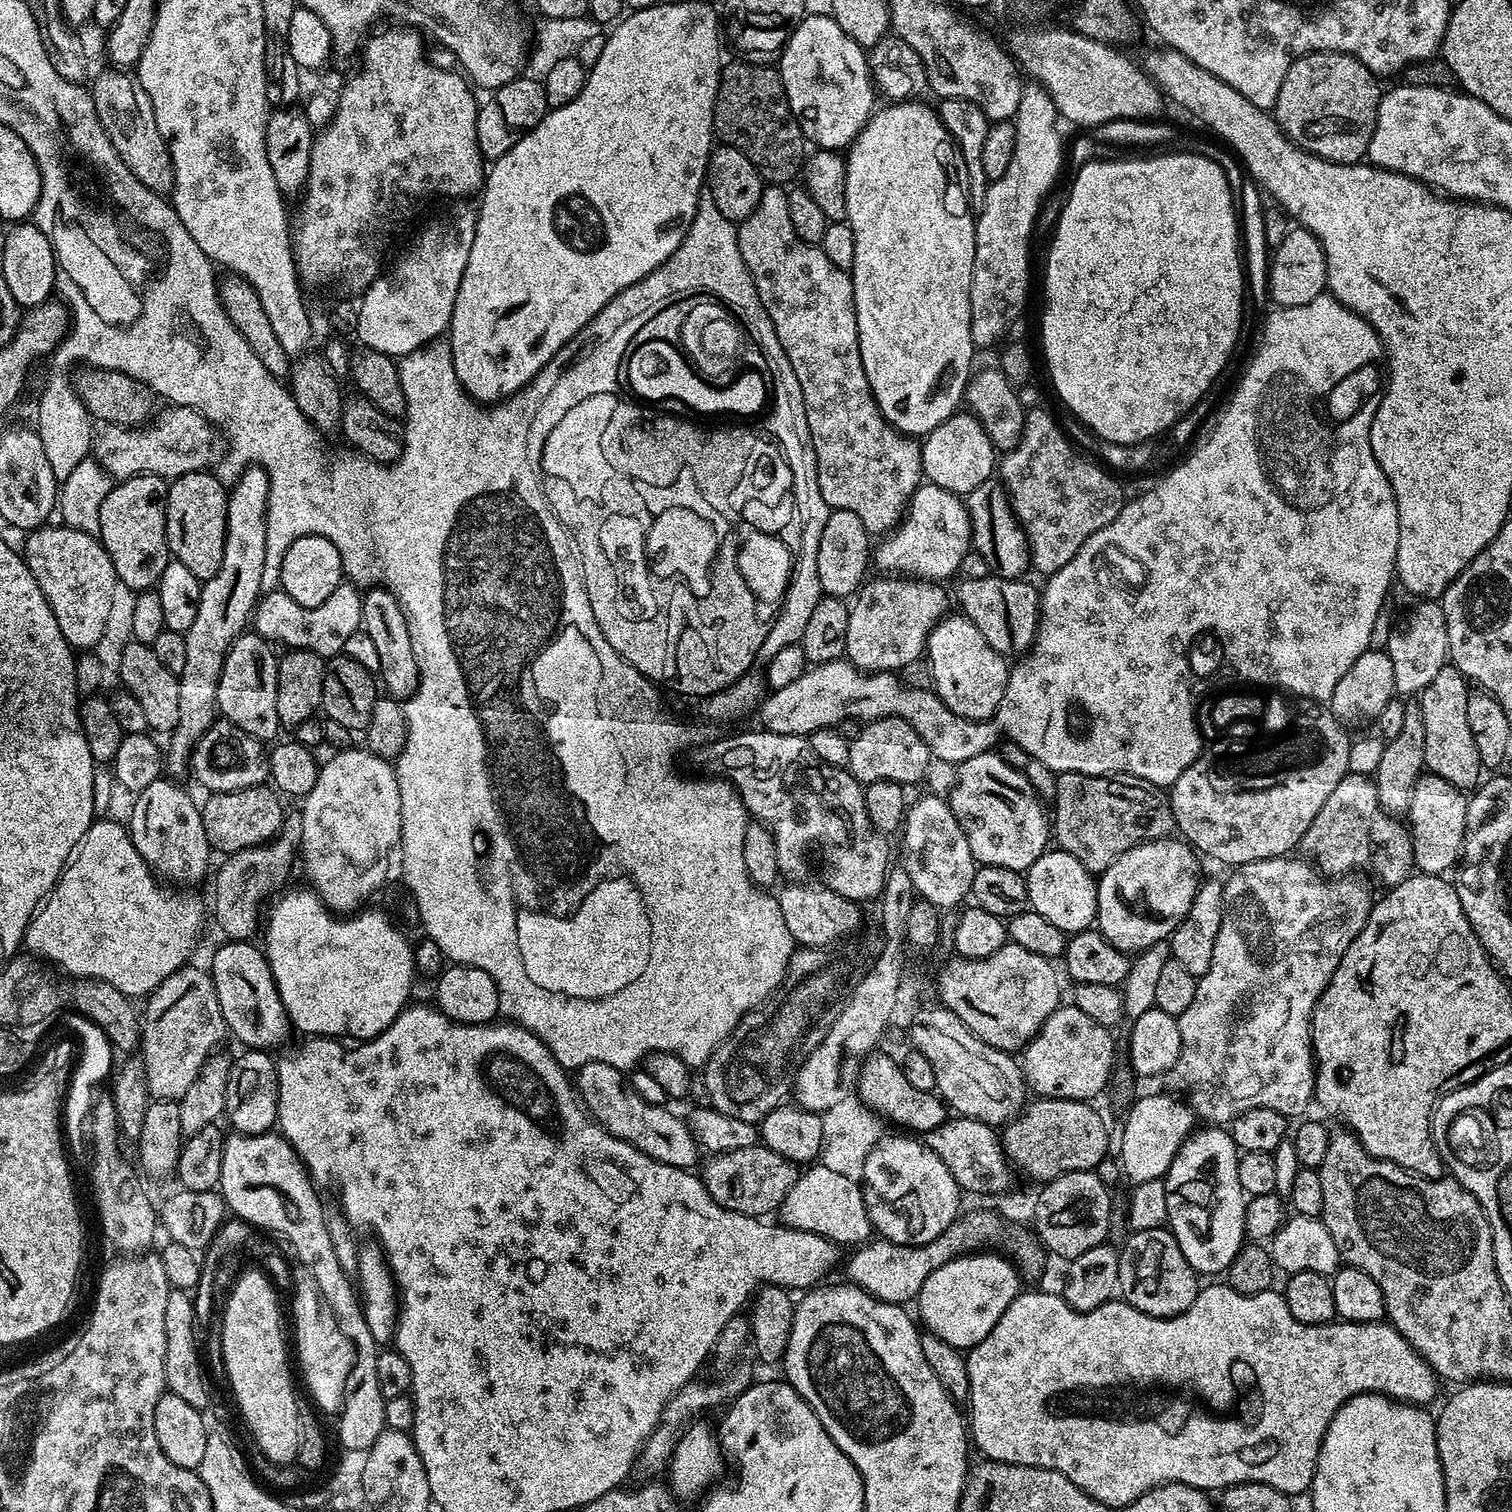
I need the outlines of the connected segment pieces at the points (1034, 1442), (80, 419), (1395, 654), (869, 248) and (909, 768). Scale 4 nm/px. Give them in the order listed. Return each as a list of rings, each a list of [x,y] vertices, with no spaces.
[[[1227,1283],[1201,1287],[1190,1310],[1180,1316],[1158,1318],[1142,1314],[1123,1298],[1113,1298],[1094,1310],[1078,1312],[1056,1292],[1021,1291],[1006,1306],[1006,1314],[998,1318],[998,1326],[982,1338],[973,1348],[967,1349],[968,1399],[966,1401],[966,1427],[971,1443],[981,1457],[1007,1464],[1021,1464],[1061,1472],[1074,1486],[1078,1486],[1090,1498],[1105,1504],[1110,1510],[1122,1510],[1142,1494],[1163,1484],[1185,1484],[1205,1490],[1223,1490],[1238,1483],[1265,1483],[1285,1495],[1296,1498],[1299,1492],[1307,1493],[1316,1473],[1322,1438],[1330,1426],[1330,1418],[1350,1398],[1363,1392],[1377,1392],[1417,1406],[1428,1406],[1436,1396],[1436,1371],[1416,1352],[1398,1329],[1387,1322],[1355,1324],[1340,1320],[1331,1324],[1303,1324],[1290,1314],[1283,1295],[1269,1290],[1258,1294],[1238,1294]]]
[[[54,373],[40,396],[40,413],[36,416],[34,427],[42,438],[42,450],[46,450],[50,470],[54,470],[54,478],[58,482],[68,479],[78,464],[93,451],[94,444],[90,436],[88,440],[88,424],[90,417],[86,406],[76,397],[76,389],[69,377],[67,380],[62,373]]]
[[[1422,600],[1401,621],[1395,623],[1387,637],[1387,654],[1394,667],[1397,693],[1417,695],[1430,684],[1448,660],[1449,635],[1446,634],[1445,614],[1434,600]]]
[[[892,102],[883,108],[877,107],[872,113],[872,117],[866,122],[864,129],[857,134],[854,142],[849,144],[846,149],[846,214],[848,215],[847,223],[850,230],[854,234],[854,262],[850,269],[852,285],[854,286],[854,310],[856,311],[856,321],[858,322],[858,346],[862,354],[862,370],[866,370],[866,382],[870,382],[870,390],[876,399],[878,410],[886,418],[886,422],[892,428],[896,428],[899,432],[903,432],[905,436],[913,438],[923,438],[932,432],[938,426],[942,426],[942,422],[946,422],[946,418],[953,416],[961,407],[964,400],[964,389],[967,388],[970,379],[970,373],[973,371],[972,352],[974,353],[974,345],[972,335],[970,334],[970,326],[972,319],[970,318],[970,286],[972,285],[972,275],[974,274],[974,250],[976,249],[976,222],[974,219],[974,209],[968,198],[968,171],[964,165],[962,154],[958,150],[958,146],[954,142],[954,138],[946,130],[946,126],[942,126],[940,121],[940,113],[935,107],[932,108],[928,104],[920,104],[924,102]]]
[[[887,716],[881,720],[867,721],[861,727],[858,738],[850,742],[847,771],[851,772],[853,778],[860,781],[861,785],[889,780],[911,786],[927,774],[931,764],[934,764],[932,751],[928,749],[918,730],[914,730],[914,726],[910,726],[910,722],[902,718]]]

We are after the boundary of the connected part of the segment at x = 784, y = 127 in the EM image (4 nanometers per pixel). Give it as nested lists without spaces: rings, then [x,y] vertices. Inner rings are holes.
[[[732,64],[728,68],[727,65],[720,73],[712,127],[723,143],[742,150],[742,154],[754,162],[758,174],[769,185],[784,186],[787,180],[801,175],[806,159],[804,132],[792,116],[782,78],[775,67]]]

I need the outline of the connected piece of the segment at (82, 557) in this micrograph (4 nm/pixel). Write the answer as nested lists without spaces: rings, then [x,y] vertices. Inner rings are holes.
[[[45,526],[27,533],[28,541],[22,547],[34,582],[42,590],[54,618],[62,630],[62,638],[74,650],[92,650],[104,636],[108,619],[112,616],[112,603],[116,600],[118,581],[116,571],[103,544],[95,535],[67,526]]]

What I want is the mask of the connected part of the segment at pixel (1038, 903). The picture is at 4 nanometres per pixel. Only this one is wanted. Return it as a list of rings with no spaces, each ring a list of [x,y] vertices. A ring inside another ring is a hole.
[[[1045,850],[1034,862],[1034,866],[1028,868],[1024,882],[1028,892],[1027,907],[1042,914],[1042,918],[1058,926],[1058,930],[1066,934],[1087,932],[1095,925],[1098,910],[1097,877],[1088,872],[1086,866],[1074,858],[1074,854]]]

